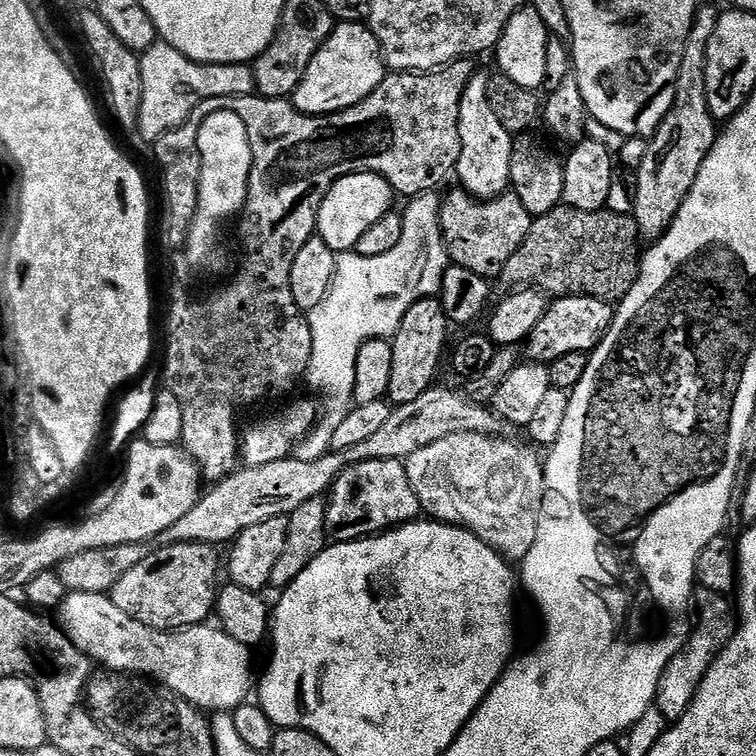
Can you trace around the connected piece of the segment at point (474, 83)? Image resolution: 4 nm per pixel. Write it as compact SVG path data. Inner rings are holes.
M473 74L466 90L462 94L460 113L458 114L458 134L462 134L462 154L456 163L454 173L459 187L477 200L492 200L503 196L511 185L511 154L514 141L513 133L498 122L494 110L490 110L488 76Z

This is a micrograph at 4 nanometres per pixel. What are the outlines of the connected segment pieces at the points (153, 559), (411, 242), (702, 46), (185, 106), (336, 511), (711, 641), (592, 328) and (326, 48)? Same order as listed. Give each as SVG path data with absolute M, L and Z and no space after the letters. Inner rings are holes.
M171 544L154 550L150 558L138 562L138 566L126 570L126 574L118 578L110 593L114 606L118 606L122 614L130 614L134 622L142 622L142 626L155 628L157 632L192 628L195 624L205 623L216 607L216 579L222 576L222 560L216 557L216 552L217 549L211 544Z
M435 191L424 192L420 196L413 196L407 201L408 209L403 209L404 225L402 238L394 250L386 254L378 254L378 258L362 258L355 251L342 252L336 257L336 273L334 282L330 286L330 294L314 306L312 312L307 313L310 334L312 335L312 357L308 363L306 384L317 388L324 395L322 419L316 427L302 440L294 445L295 459L302 462L314 462L322 458L327 452L333 451L334 430L338 430L342 418L354 406L355 394L355 366L358 361L358 352L366 342L372 339L388 340L395 336L402 318L406 318L406 310L414 306L414 302L439 297L444 271L450 267L448 251L444 248L444 239L440 229L440 202L441 197Z
M701 3L696 10L696 16L692 20L692 29L688 31L688 40L684 44L682 62L678 66L678 78L676 79L676 93L671 110L666 118L658 126L658 130L647 141L648 149L636 168L636 197L633 198L633 208L630 215L635 218L641 237L645 241L655 242L663 236L666 229L672 224L672 219L678 214L678 210L686 202L694 182L698 178L698 170L702 162L710 154L718 135L718 122L713 118L712 111L706 98L706 46L710 37L714 35L714 26L718 22L720 12L712 4Z
M163 42L150 46L150 50L139 53L139 57L142 106L136 128L148 142L155 142L162 134L182 126L193 110L210 98L251 96L256 92L256 79L246 64L199 64Z
M371 460L352 464L331 486L326 496L324 525L329 541L345 544L351 540L367 540L389 528L410 524L421 515L418 494L410 486L406 463L402 460Z
M697 591L694 596L694 612L696 608L696 629L681 648L680 653L668 661L666 670L661 674L656 691L655 703L659 705L661 714L668 722L675 722L686 714L688 704L694 698L702 678L710 670L710 666L720 657L720 652L734 638L738 627L734 615L734 604L728 601L727 595L718 592Z
M561 296L553 299L548 305L546 314L542 314L538 326L534 326L534 330L528 336L527 359L549 365L554 362L554 358L562 358L562 354L575 352L590 354L600 345L600 339L607 334L609 326L612 325L613 315L613 305L606 300L589 296Z
M340 22L333 27L330 38L326 38L318 54L310 58L310 66L306 66L302 82L298 82L292 91L292 105L302 114L328 116L331 112L340 112L362 102L362 98L369 96L384 80L386 65L378 38L374 38L367 23L348 23L352 22Z

